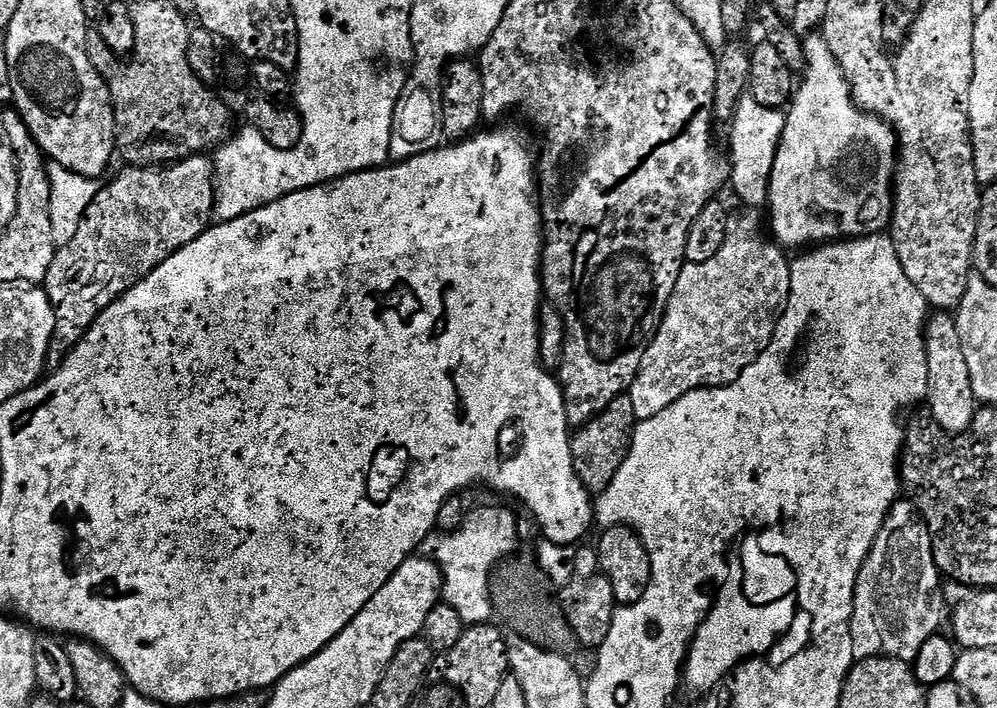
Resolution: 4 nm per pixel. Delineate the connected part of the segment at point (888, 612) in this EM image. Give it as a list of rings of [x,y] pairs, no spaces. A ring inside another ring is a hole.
[[[864,600],[852,604],[851,648],[859,659],[888,655],[913,663],[922,646],[941,628],[942,606],[936,600]]]

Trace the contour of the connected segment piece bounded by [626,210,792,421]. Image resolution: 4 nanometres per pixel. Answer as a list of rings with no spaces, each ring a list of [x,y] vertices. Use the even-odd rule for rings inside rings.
[[[744,210],[731,217],[728,221],[728,233],[725,235],[725,244],[714,258],[701,264],[685,263],[679,269],[680,277],[676,280],[676,289],[672,292],[672,297],[668,300],[668,309],[664,312],[664,317],[660,320],[660,329],[647,341],[644,357],[641,359],[641,368],[637,376],[633,378],[632,386],[626,392],[627,403],[632,405],[632,415],[637,421],[649,420],[654,414],[669,408],[678,398],[690,394],[699,388],[724,388],[732,384],[738,377],[751,366],[758,357],[766,350],[768,343],[772,341],[772,335],[776,333],[776,326],[780,319],[780,313],[784,311],[788,303],[788,295],[792,292],[792,266],[790,256],[787,251],[766,231],[766,224],[760,221],[761,213],[756,210]]]

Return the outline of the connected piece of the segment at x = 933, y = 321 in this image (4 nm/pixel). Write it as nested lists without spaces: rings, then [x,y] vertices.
[[[944,312],[931,315],[925,325],[925,342],[930,346],[944,348],[944,360],[942,364],[938,364],[938,372],[931,374],[931,388],[934,388],[934,396],[928,399],[928,410],[932,412],[935,422],[942,428],[941,431],[951,436],[963,435],[971,428],[976,417],[978,401],[973,392],[973,383],[970,382],[965,355],[961,352],[961,340],[956,335],[955,319]]]

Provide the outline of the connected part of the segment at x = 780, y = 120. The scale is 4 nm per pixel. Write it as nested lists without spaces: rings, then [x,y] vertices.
[[[752,95],[743,97],[737,106],[736,116],[730,123],[732,130],[732,156],[730,155],[730,188],[733,188],[742,199],[745,205],[760,210],[768,202],[768,183],[772,177],[772,167],[775,164],[776,151],[779,149],[780,139],[783,136],[785,113],[783,111],[767,108],[759,105]]]

